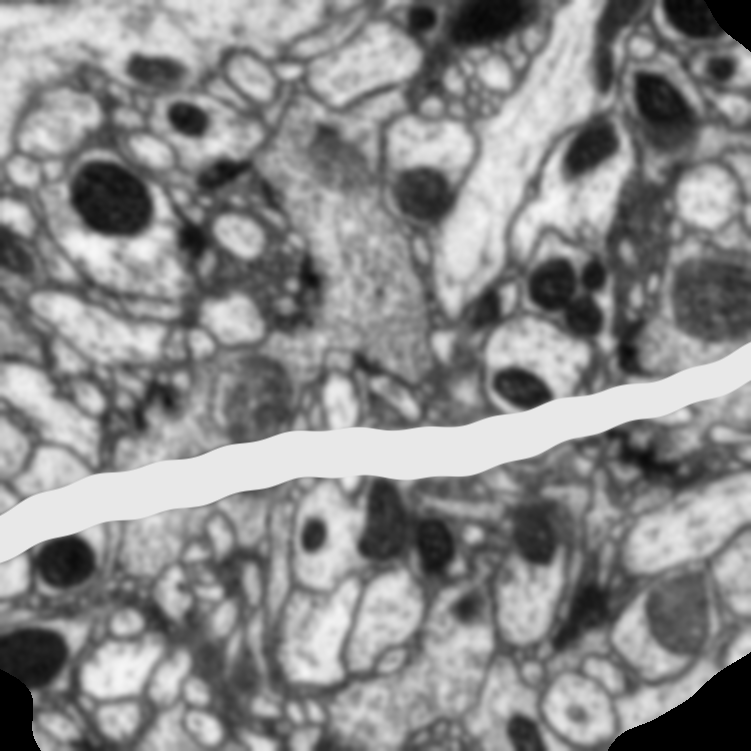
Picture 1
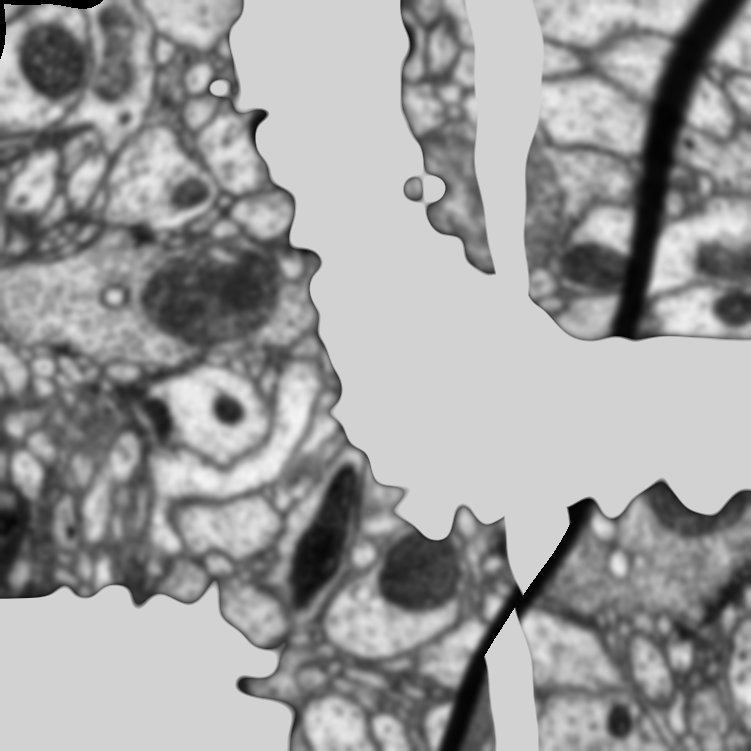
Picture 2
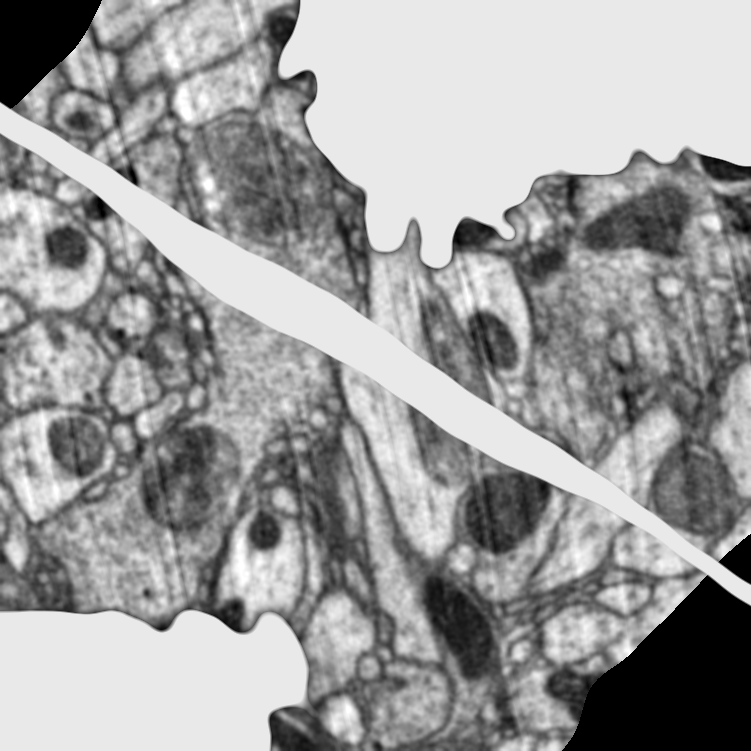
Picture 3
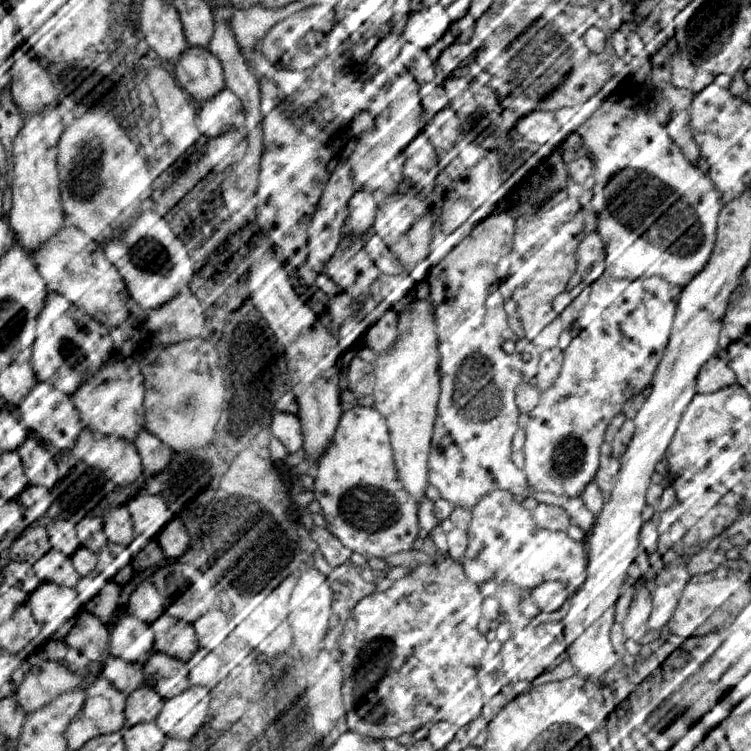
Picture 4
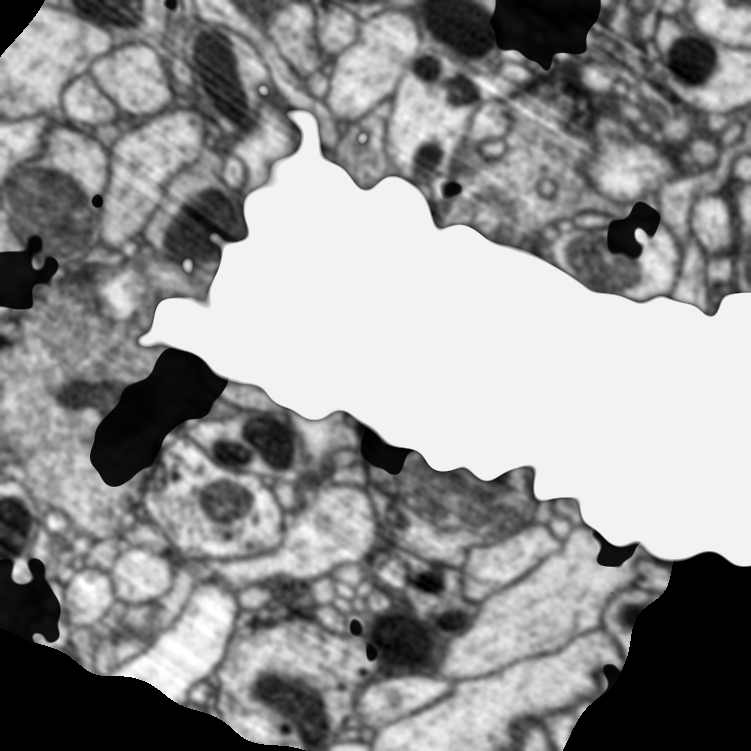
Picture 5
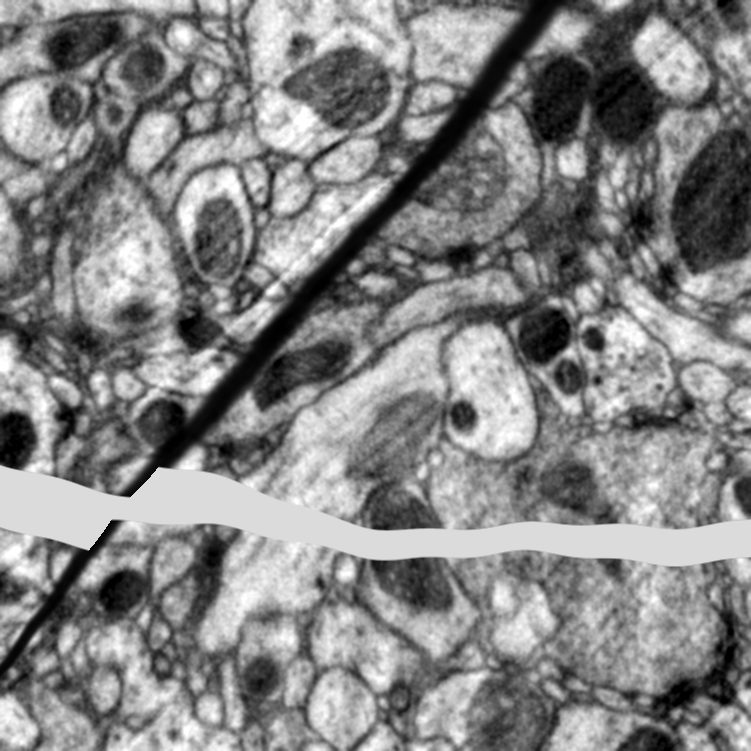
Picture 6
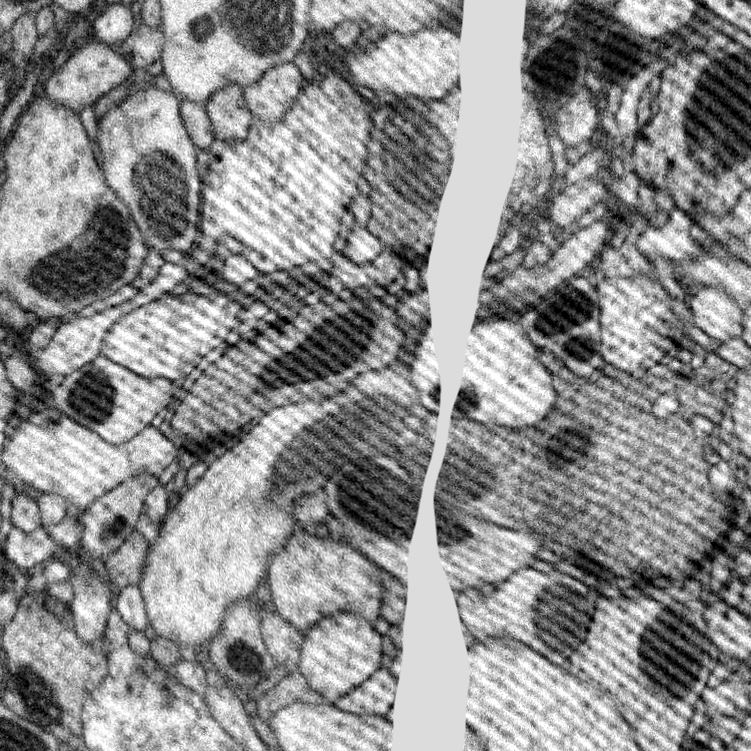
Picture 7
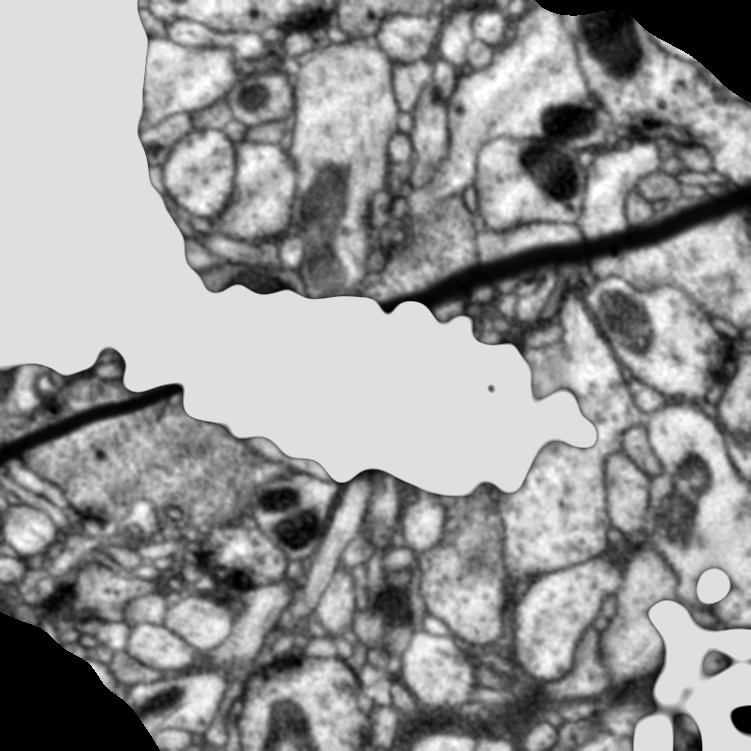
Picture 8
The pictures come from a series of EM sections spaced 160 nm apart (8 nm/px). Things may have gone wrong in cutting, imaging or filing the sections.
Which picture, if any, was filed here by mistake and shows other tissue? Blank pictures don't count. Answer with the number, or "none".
4

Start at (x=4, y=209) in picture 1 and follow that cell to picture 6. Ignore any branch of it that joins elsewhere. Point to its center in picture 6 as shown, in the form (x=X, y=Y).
(x=203, y=80)

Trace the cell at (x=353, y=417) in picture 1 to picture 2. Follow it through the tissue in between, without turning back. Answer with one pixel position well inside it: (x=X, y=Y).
(x=169, y=474)

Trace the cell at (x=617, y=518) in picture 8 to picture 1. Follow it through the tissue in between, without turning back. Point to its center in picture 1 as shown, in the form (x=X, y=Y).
(x=239, y=234)

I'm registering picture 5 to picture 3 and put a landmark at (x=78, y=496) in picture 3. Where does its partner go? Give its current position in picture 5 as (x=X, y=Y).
(x=604, y=220)

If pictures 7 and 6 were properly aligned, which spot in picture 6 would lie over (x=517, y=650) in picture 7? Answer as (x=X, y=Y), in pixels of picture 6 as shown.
(x=458, y=740)

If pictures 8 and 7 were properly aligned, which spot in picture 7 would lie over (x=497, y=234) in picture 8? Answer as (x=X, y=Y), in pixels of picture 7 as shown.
(x=158, y=389)

